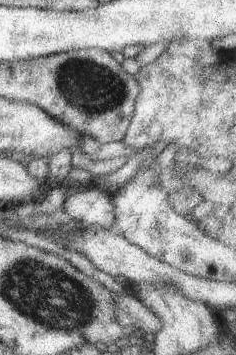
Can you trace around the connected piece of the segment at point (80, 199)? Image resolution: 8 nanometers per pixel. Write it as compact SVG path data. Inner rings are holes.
M86 185L65 198L65 215L87 226L110 228L115 223L115 206L112 195L103 189L89 189Z

